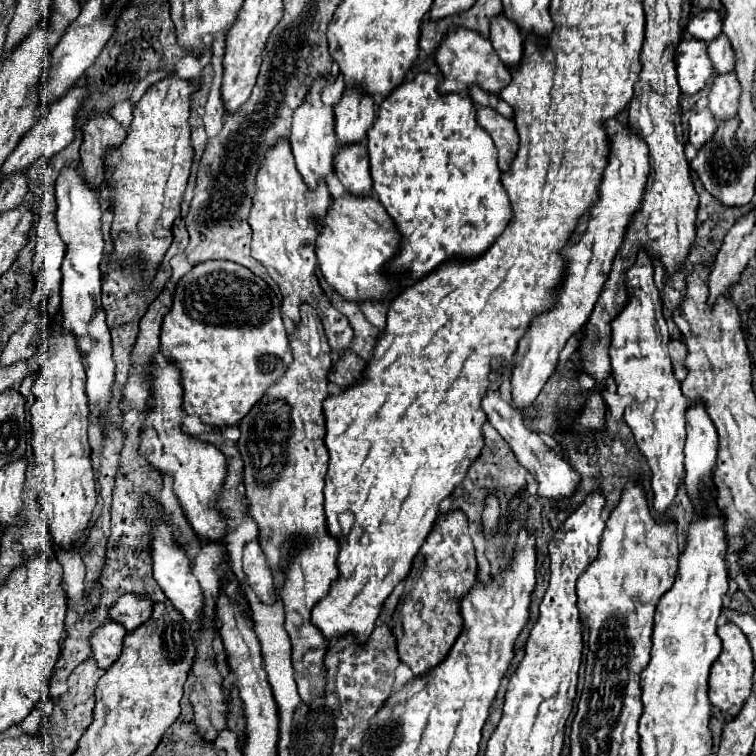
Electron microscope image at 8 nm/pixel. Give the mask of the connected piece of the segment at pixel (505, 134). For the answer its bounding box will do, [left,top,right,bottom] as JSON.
[477,107,517,169]

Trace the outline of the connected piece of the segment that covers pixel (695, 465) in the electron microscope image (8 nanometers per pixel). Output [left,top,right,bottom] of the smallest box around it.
[685,399,717,511]

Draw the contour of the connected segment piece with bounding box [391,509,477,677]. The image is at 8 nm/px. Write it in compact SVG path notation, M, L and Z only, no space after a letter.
M453 509L437 517L433 533L421 547L425 559L423 569L413 587L401 595L401 601L393 613L391 633L397 639L399 659L413 671L415 677L429 673L449 653L451 645L461 631L459 599L473 587L477 573L475 547L469 535L467 517L463 511Z

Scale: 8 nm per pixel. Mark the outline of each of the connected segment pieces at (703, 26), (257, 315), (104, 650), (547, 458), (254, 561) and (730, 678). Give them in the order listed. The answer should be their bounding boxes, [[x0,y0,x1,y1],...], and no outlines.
[[687,9,721,43],[161,261,293,425],[91,621,127,669],[481,391,579,499],[243,539,277,605],[709,623,755,711]]

